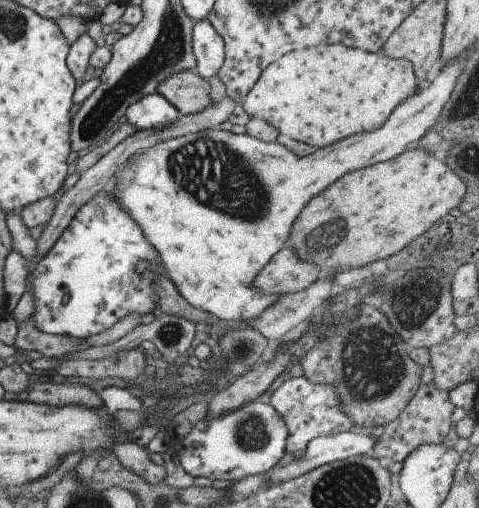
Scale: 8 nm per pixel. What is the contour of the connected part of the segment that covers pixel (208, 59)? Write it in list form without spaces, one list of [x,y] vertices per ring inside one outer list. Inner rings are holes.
[[[205,17],[192,24],[190,42],[195,58],[195,71],[208,81],[216,75],[223,63],[223,40]]]

